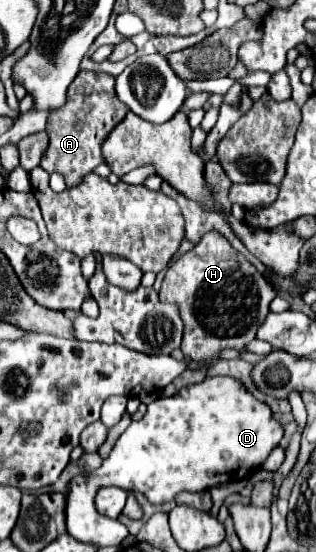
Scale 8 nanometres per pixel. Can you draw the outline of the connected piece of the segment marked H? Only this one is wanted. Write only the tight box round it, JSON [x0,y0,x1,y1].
[160,231,276,365]

